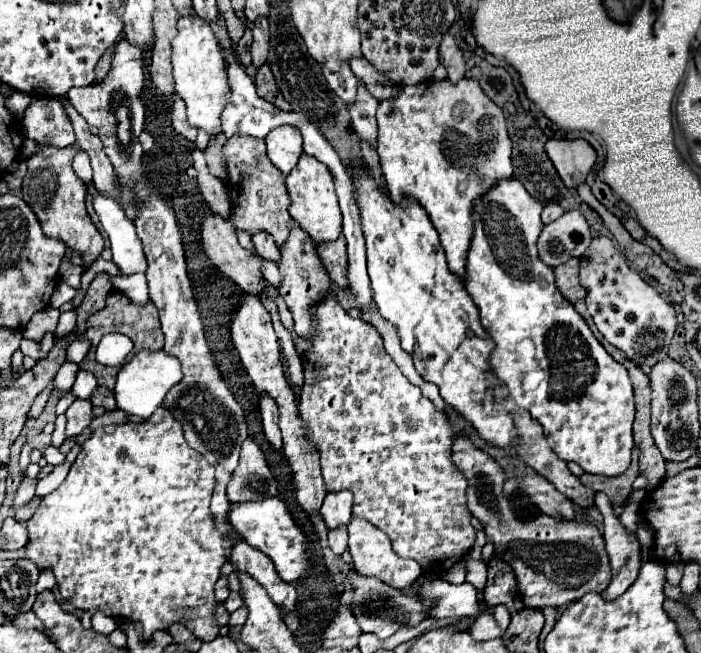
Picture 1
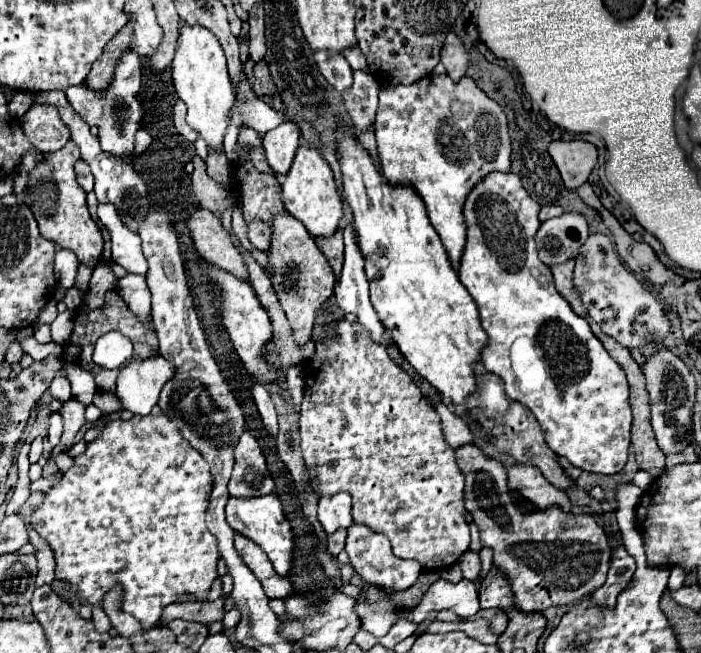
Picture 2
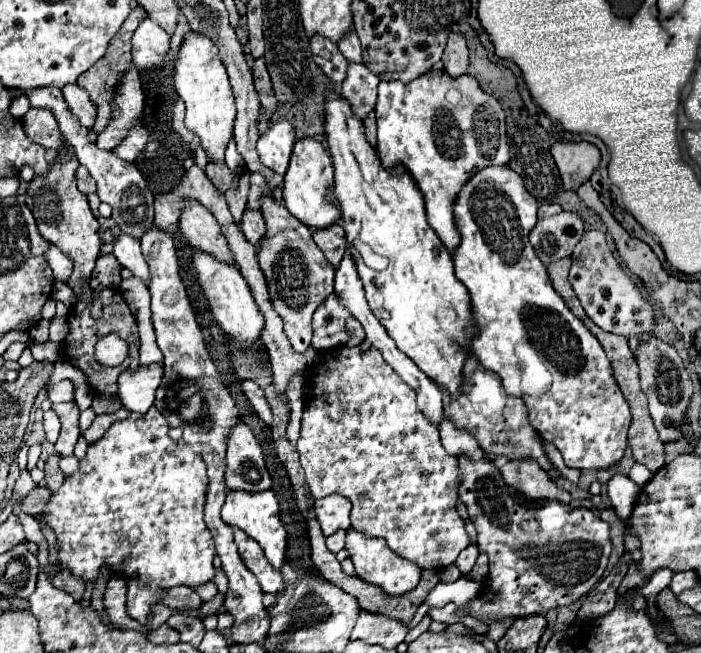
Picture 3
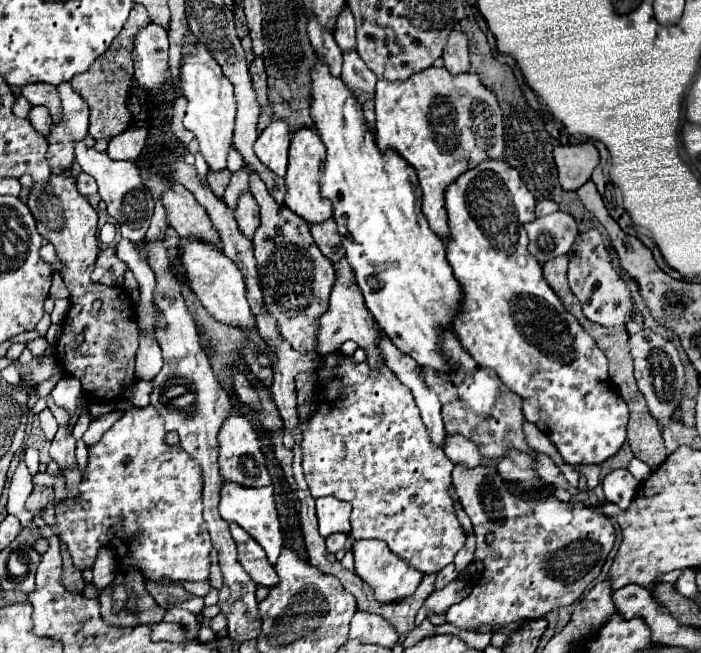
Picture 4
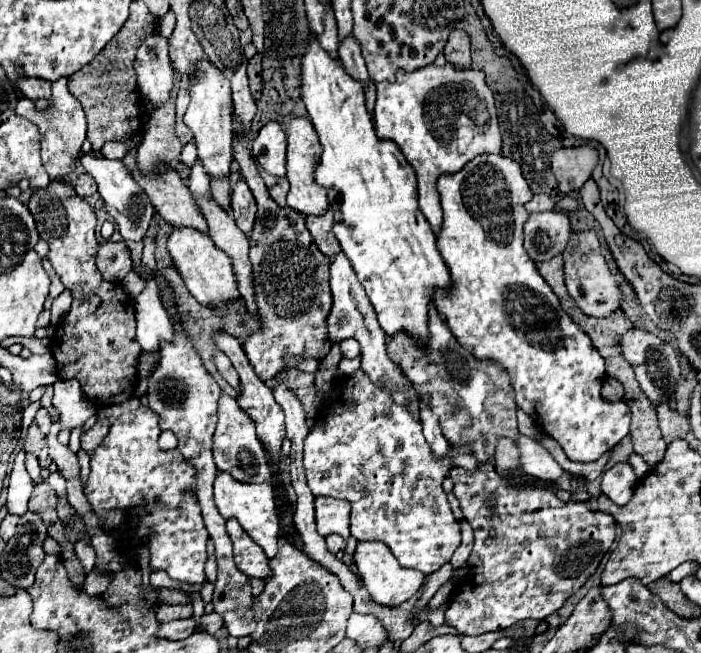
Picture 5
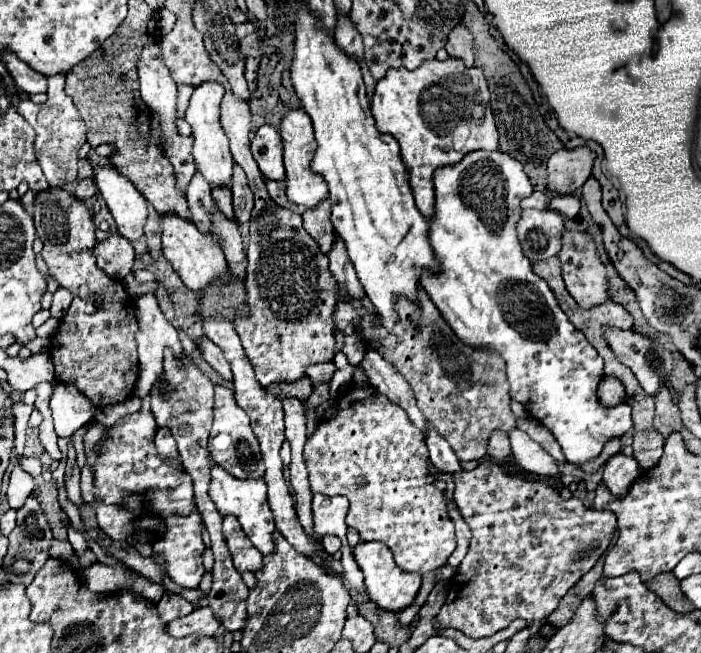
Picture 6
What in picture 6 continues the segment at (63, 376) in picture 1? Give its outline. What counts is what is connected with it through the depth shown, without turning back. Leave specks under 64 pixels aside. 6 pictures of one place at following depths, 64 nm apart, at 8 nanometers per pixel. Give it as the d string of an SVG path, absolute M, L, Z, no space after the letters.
M56 380L52 394L52 416L58 436L70 438L78 428L94 418L94 412L96 406L84 394L80 394L76 386Z

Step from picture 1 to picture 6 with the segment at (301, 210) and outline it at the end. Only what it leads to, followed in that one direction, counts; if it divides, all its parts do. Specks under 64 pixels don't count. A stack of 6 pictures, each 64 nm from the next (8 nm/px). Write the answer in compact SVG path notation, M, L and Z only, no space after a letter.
M292 110L284 116L282 124L280 124L280 134L284 140L284 166L286 166L286 196L288 202L296 204L296 206L304 206L306 210L316 208L322 200L328 198L328 190L326 184L314 176L310 162L314 158L316 152L316 138L314 138L314 130L312 130L312 122L310 116L304 110Z

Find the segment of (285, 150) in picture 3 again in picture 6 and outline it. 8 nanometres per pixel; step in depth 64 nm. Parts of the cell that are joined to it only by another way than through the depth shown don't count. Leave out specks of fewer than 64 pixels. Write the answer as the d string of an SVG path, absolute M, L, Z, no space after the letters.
M264 124L258 128L252 140L252 154L260 172L270 180L284 180L284 164L282 164L282 136L278 128Z

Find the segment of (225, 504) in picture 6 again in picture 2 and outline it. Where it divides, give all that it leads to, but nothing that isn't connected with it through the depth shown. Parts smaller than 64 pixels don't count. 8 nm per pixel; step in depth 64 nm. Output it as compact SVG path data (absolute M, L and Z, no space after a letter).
M268 494L262 498L230 498L226 506L226 520L228 524L254 544L258 544L274 564L274 570L280 576L290 576L292 560L294 560L294 532L284 516L282 504L276 494Z

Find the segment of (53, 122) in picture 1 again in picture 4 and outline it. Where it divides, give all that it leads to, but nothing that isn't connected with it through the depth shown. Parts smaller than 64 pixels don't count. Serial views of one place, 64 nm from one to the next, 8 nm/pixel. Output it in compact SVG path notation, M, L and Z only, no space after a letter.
M46 106L42 108L32 108L30 114L28 114L28 120L32 124L32 128L42 136L42 138L48 138L50 136L50 128L52 128L52 118L50 118L50 112L46 110Z

